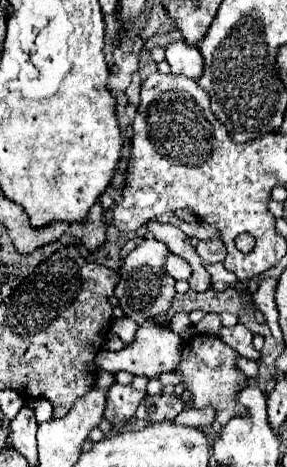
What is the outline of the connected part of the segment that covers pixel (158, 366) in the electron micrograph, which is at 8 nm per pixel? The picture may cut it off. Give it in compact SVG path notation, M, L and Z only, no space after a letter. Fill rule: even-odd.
M150 322L150 326L142 326L142 330L136 332L136 340L120 350L120 352L110 352L110 350L102 350L96 358L94 358L94 364L96 368L104 372L110 372L110 374L116 374L120 370L126 370L134 376L146 376L146 378L156 378L160 376L162 372L174 372L180 358L182 358L182 340L178 334L174 334L172 330L158 330L158 326L154 326L154 322Z

